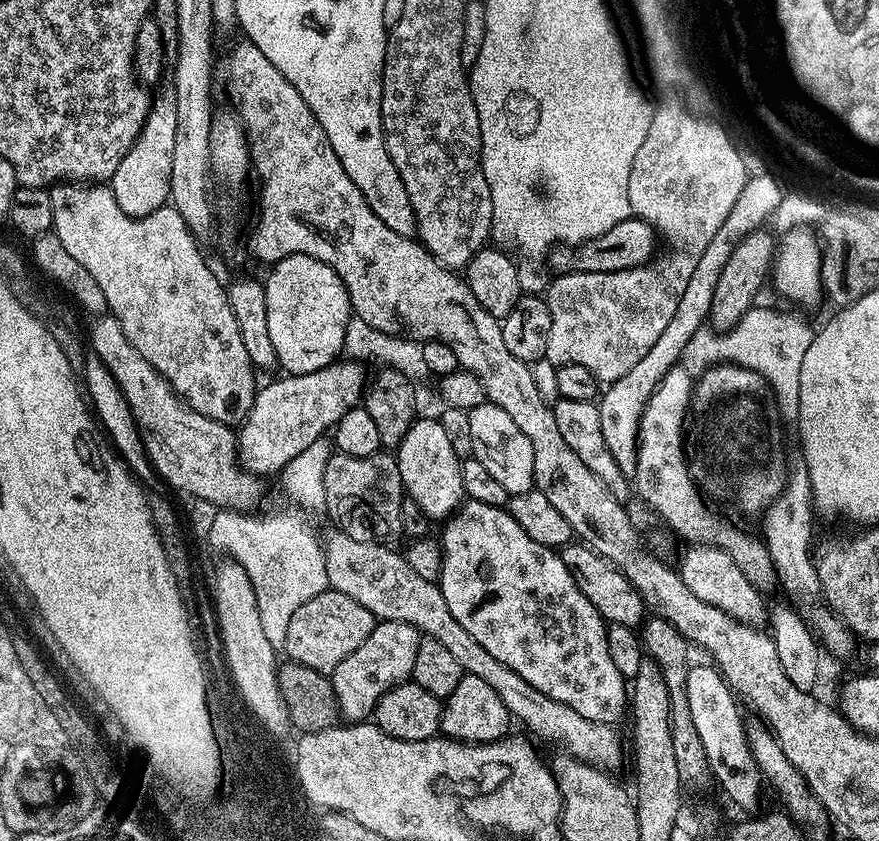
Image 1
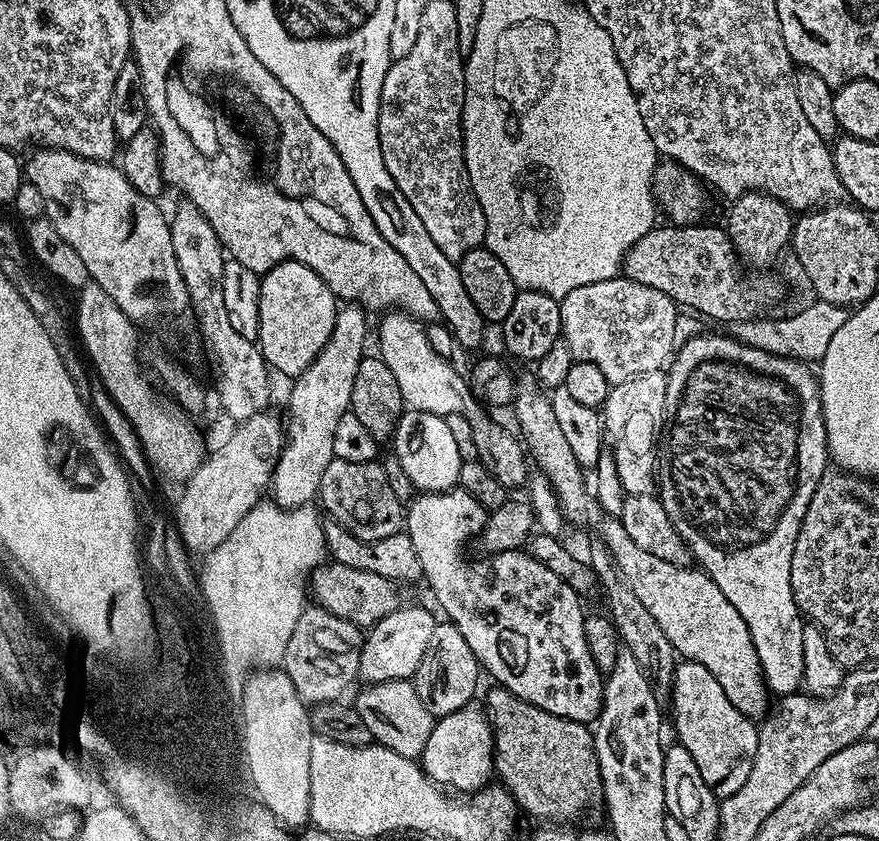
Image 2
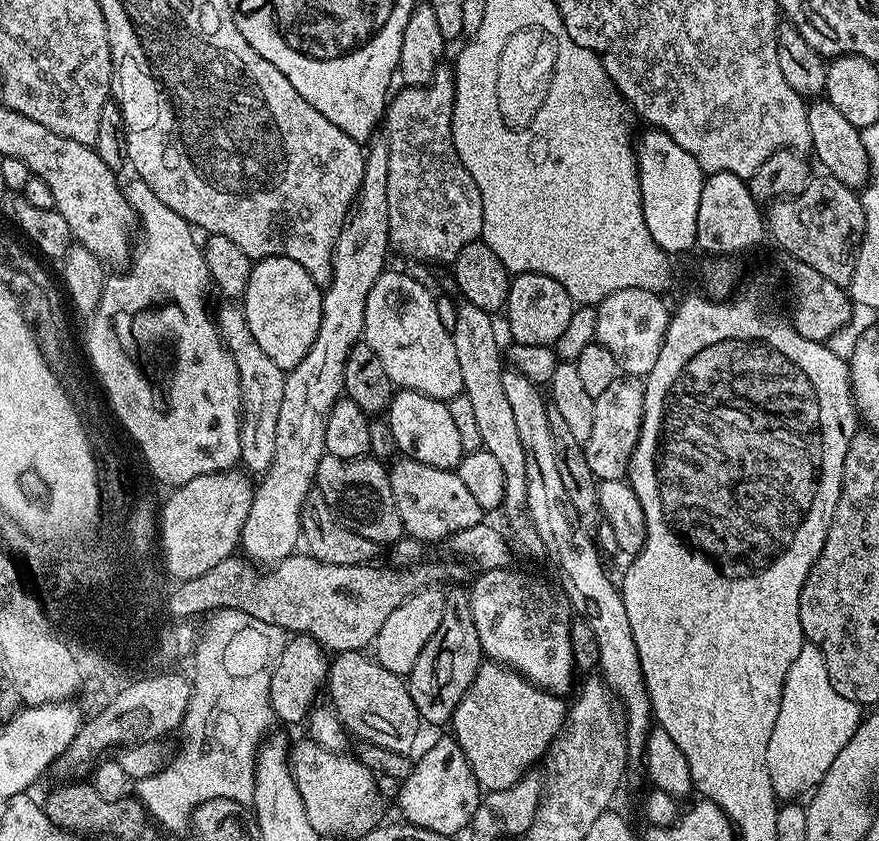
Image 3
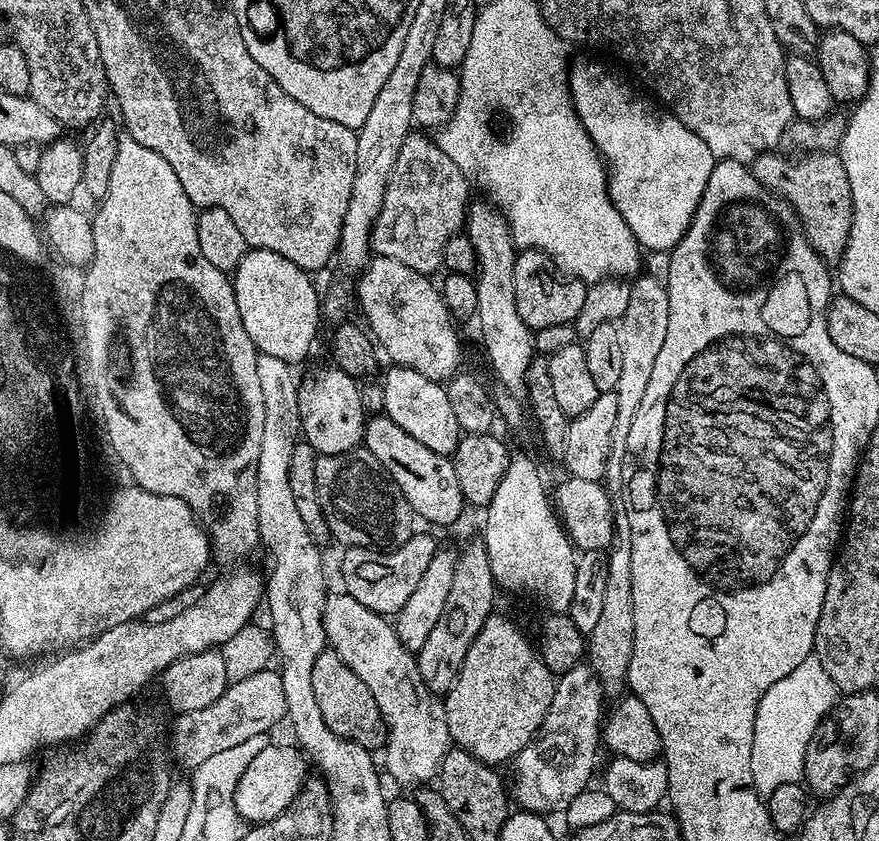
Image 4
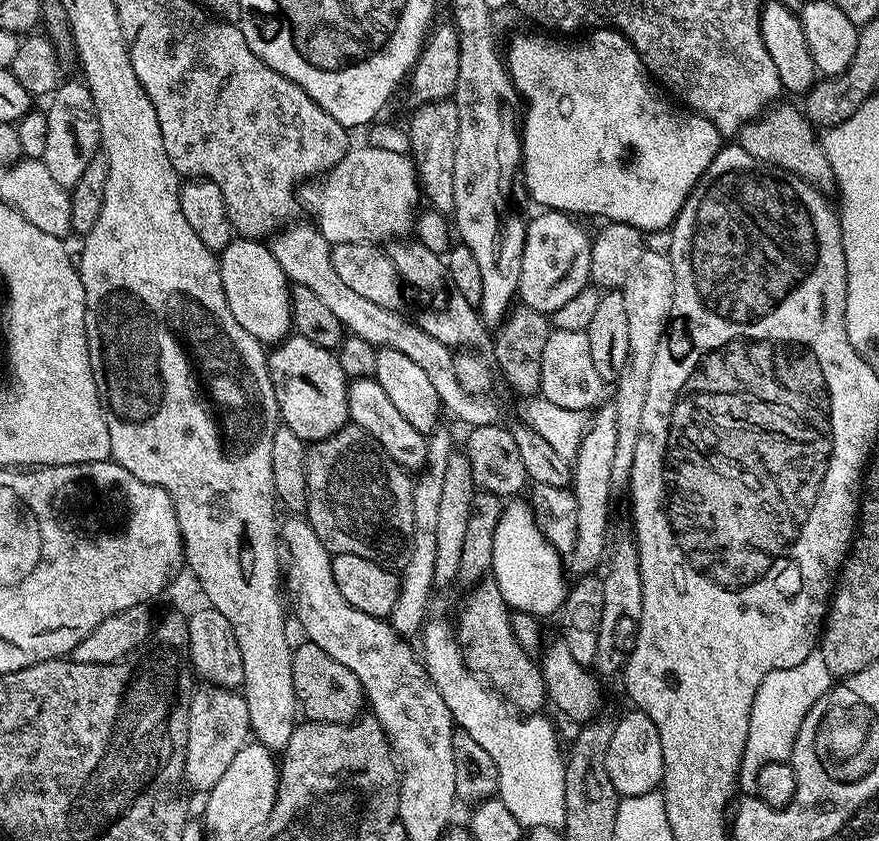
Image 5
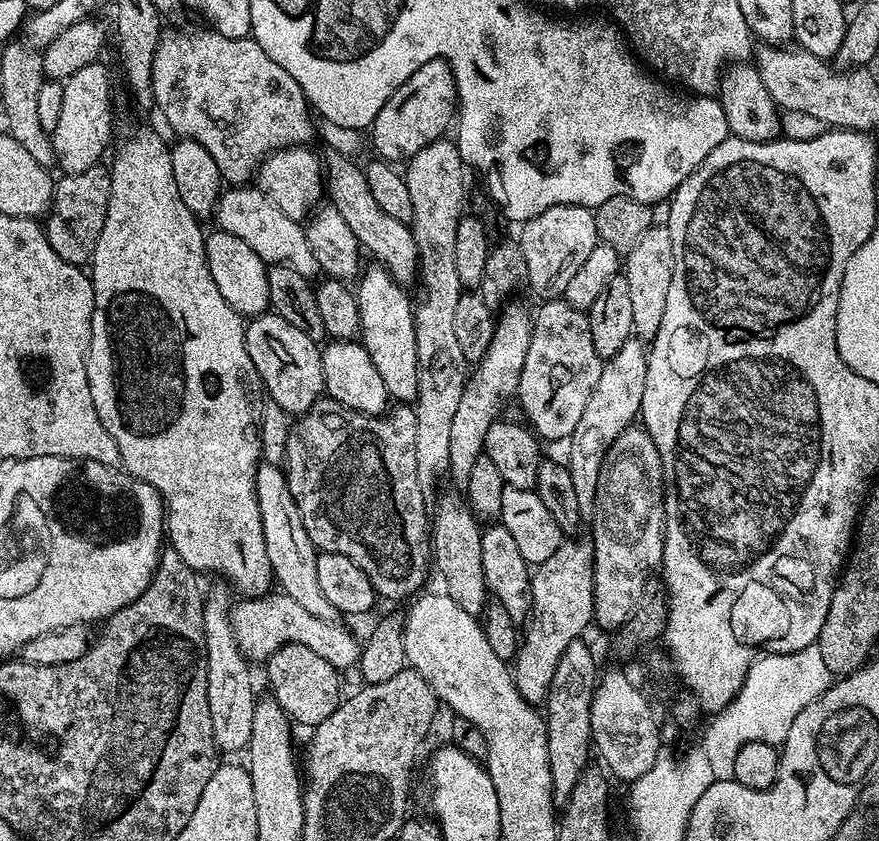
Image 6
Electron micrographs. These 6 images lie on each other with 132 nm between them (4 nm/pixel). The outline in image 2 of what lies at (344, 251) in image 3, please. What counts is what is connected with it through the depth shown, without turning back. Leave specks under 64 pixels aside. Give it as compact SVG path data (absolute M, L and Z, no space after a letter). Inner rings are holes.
M345 303L336 313L334 330L330 330L330 338L326 346L322 346L318 358L291 381L284 449L280 451L270 485L271 499L281 508L302 508L317 499L322 474L326 474L326 466L330 466L334 458L334 429L338 426L338 418L350 411L350 394L354 390L354 377L358 375L358 362L366 355L367 318L365 309L359 304Z

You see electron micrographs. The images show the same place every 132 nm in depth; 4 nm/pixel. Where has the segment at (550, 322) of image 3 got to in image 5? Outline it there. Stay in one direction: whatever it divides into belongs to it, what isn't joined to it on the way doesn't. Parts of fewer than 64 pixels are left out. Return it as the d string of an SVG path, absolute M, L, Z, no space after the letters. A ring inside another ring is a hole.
M544 210L539 214L541 216L532 221L529 219L524 229L518 300L534 310L550 314L589 285L592 241L576 229L572 221L575 219L569 213Z

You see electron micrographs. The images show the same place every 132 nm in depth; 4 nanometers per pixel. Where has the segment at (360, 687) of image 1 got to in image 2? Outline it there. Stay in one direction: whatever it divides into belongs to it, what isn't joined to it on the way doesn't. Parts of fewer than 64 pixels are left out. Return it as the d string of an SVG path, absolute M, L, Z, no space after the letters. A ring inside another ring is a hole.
M401 606L367 629L360 646L359 679L368 684L412 680L418 670L418 662L422 662L422 654L426 654L430 634L434 634L434 626L438 622L437 613L433 612L428 608Z

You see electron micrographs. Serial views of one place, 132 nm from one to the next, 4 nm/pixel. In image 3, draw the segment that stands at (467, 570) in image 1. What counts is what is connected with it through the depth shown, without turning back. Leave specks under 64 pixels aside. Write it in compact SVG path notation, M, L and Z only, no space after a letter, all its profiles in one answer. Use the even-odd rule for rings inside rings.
M400 458L388 468L388 477L390 490L394 494L394 506L398 506L398 518L402 518L404 531L409 537L421 542L444 542L456 532L466 530L482 520L478 502L474 502L470 490L466 490L462 478L458 478L453 469L426 466L426 462ZM511 567L502 569L490 569L488 571L481 571L479 573L480 577L476 581L473 579L470 584L470 610L474 614L474 626L478 629L478 642L480 643L481 653L489 661L504 664L507 668L511 668L512 671L520 673L521 676L525 676L532 684L536 684L539 688L545 688L547 692L552 692L554 695L564 698L567 697L567 692L573 691L572 688L572 674L577 671L575 660L572 657L571 652L571 624L574 617L574 613L570 605L568 605L568 600L565 598L563 592L557 590L555 587L552 588L544 580L539 580L536 576L531 576L528 572L512 572Z

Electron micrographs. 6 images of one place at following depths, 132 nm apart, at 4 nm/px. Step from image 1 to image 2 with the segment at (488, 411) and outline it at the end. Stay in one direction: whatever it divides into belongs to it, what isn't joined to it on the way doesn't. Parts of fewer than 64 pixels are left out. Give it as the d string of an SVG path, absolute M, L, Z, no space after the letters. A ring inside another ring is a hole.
M399 310L385 313L381 320L378 330L378 354L397 379L405 407L411 411L438 414L445 418L452 413L462 414L473 431L477 459L502 482L504 488L515 490L520 485L523 487L530 474L523 443L486 412L488 410L474 396L467 377L462 372L460 374L451 361L431 349L423 323Z

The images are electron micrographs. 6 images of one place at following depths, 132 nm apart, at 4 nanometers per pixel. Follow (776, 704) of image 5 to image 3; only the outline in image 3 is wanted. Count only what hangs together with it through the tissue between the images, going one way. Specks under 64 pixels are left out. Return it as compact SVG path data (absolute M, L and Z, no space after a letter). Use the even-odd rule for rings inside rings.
M806 642L786 674L778 719L766 750L766 766L777 797L800 798L803 792L811 793L826 774L830 762L838 758L838 750L850 742L861 719L861 705L842 698L842 694L834 690L830 674L824 670L822 650Z

